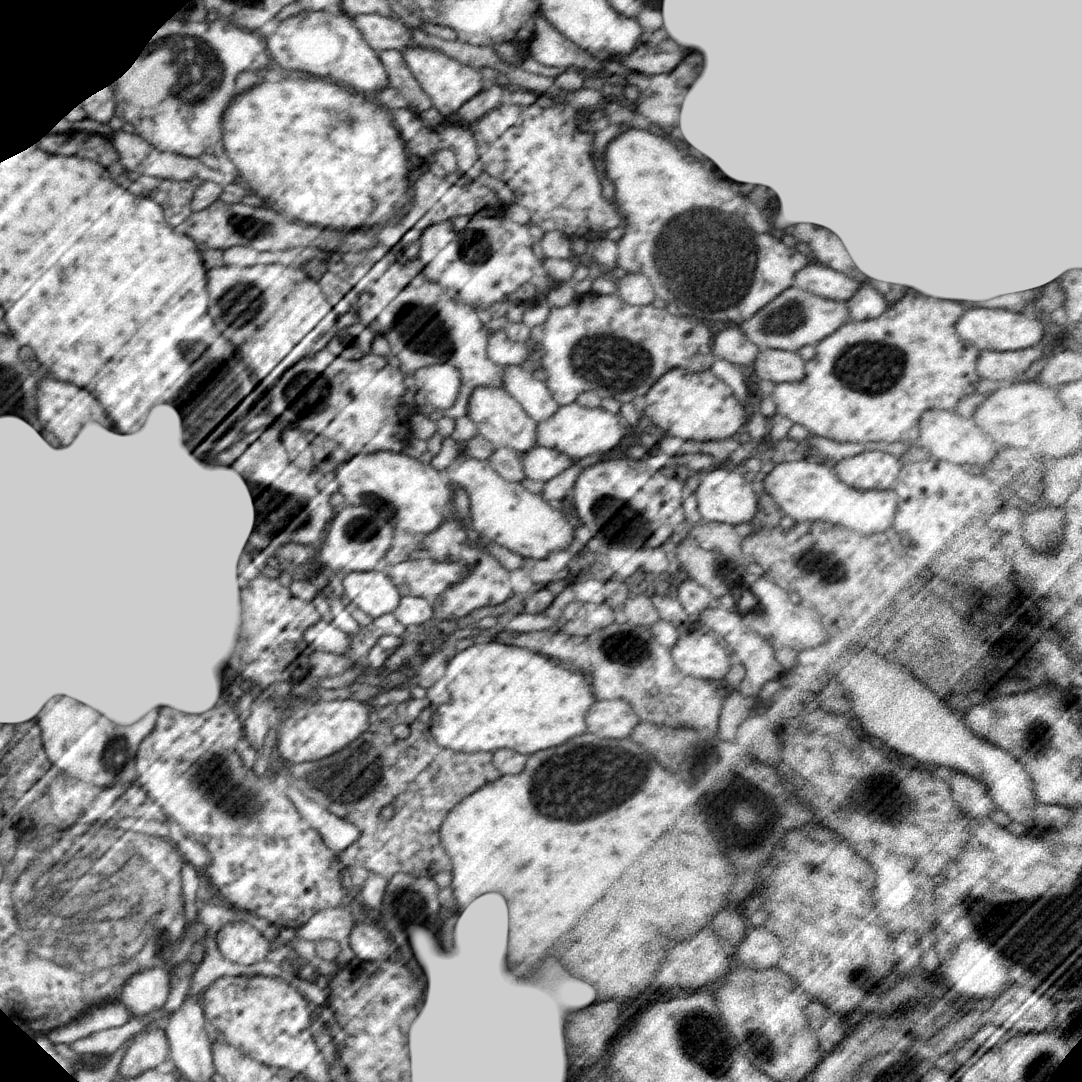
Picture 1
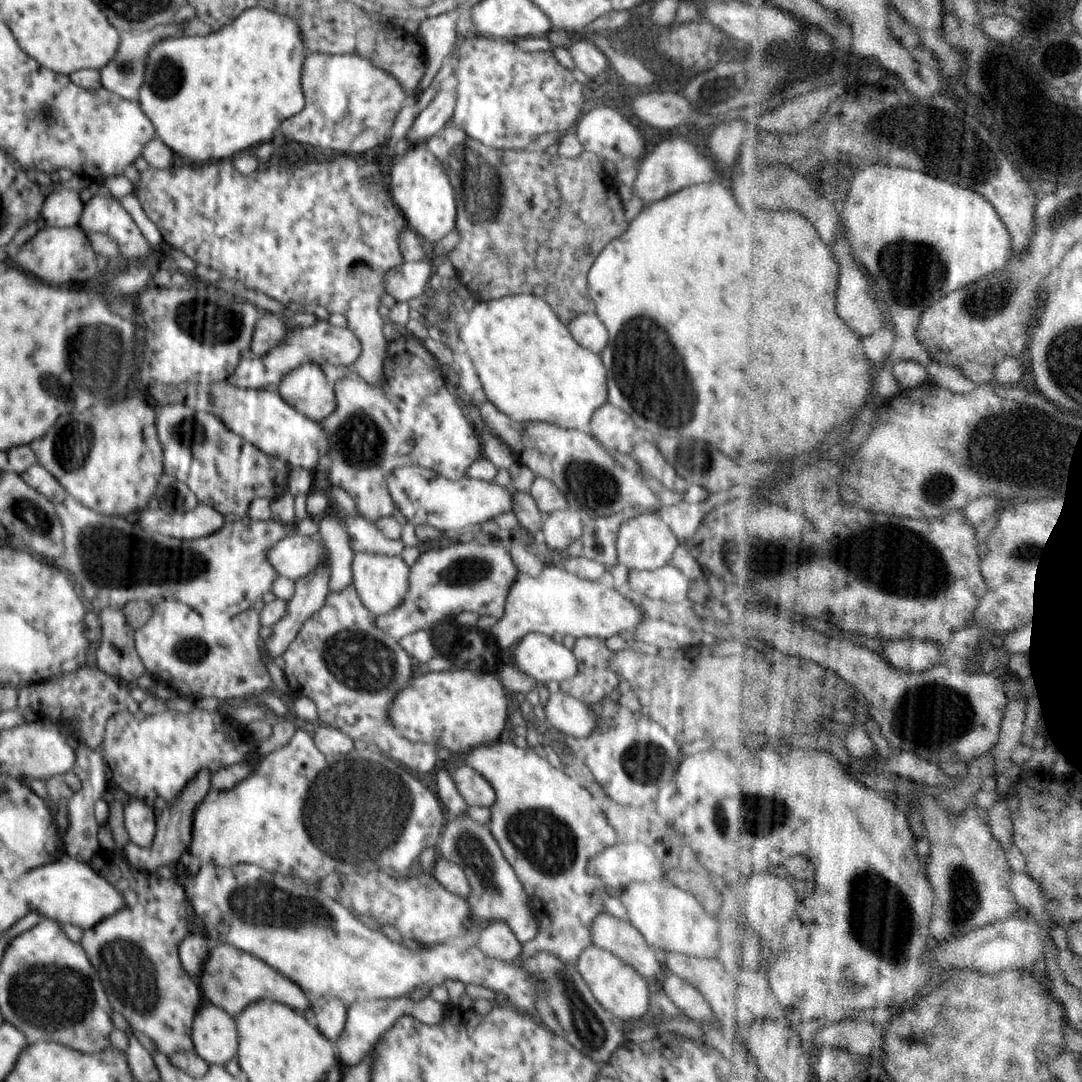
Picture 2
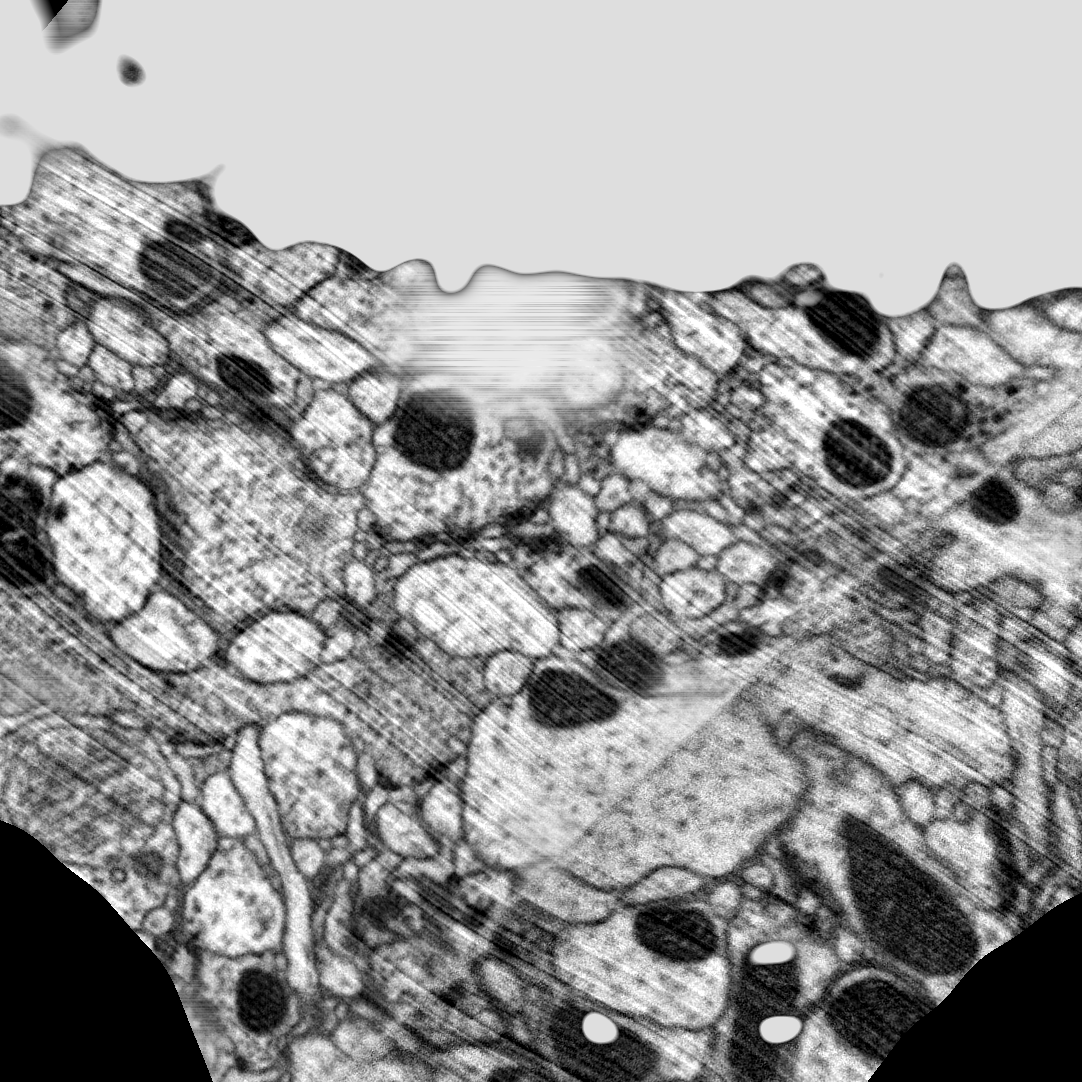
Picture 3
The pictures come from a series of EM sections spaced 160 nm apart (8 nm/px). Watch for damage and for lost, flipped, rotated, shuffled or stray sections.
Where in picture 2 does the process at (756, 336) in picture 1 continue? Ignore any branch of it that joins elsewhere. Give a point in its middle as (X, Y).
(496, 895)

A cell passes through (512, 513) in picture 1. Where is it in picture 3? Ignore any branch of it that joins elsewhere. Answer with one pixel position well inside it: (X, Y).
(575, 514)

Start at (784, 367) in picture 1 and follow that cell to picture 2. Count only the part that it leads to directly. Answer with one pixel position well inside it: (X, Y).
(477, 792)

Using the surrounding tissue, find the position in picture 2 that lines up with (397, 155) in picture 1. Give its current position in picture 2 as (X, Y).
(79, 659)

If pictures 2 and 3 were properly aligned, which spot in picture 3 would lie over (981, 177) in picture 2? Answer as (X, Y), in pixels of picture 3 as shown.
(665, 1056)

